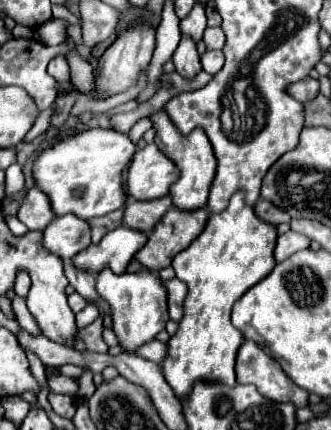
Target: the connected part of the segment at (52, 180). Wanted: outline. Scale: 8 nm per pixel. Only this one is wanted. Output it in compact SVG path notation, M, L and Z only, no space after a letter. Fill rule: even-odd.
M100 127L84 129L44 149L32 165L32 177L36 187L48 195L54 215L72 213L88 221L122 207L124 193L120 173L132 161L134 151L134 143L124 133Z

